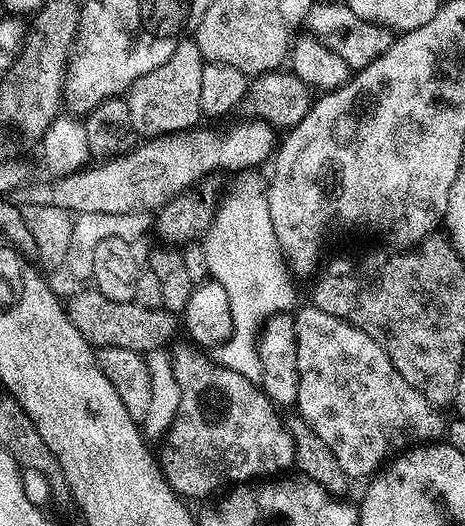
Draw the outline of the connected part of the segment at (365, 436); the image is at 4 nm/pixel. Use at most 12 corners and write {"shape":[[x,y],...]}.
{"shape":[[294,313],[296,413],[344,475],[447,422],[364,331]]}

